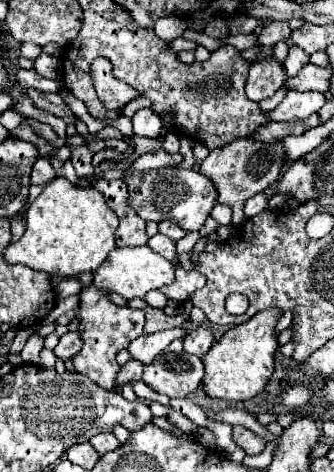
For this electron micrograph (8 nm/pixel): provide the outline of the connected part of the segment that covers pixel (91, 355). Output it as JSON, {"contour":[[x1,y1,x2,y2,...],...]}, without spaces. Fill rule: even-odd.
{"contour":[[91,284,83,286,79,298,81,298,79,334,83,338,83,348,81,348,81,354,77,354,73,358,75,370,79,374,89,376,103,390,111,390,111,388,115,388,117,372,119,372,119,364,117,364,115,356,121,350,125,350,131,344,131,340,135,340,137,336,141,336,143,324,145,324,145,314,141,310,131,310,131,308,115,306,111,302,109,294,105,294,103,290,97,290]]}

